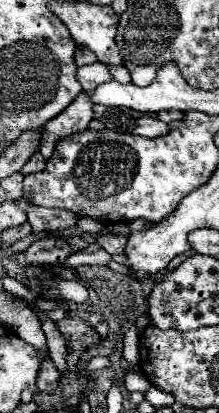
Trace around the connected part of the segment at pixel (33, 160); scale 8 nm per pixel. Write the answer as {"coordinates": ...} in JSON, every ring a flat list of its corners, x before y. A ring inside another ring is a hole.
{"coordinates":[[35,152,19,172,21,174,33,174,33,172,41,172,43,168,45,168,45,160,43,160,43,156,39,152]]}

